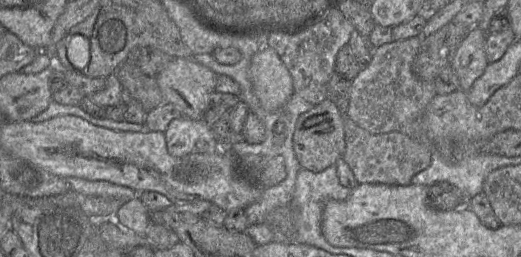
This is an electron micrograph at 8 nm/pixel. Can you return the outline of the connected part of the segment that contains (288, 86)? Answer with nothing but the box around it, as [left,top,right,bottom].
[249,41,294,112]

